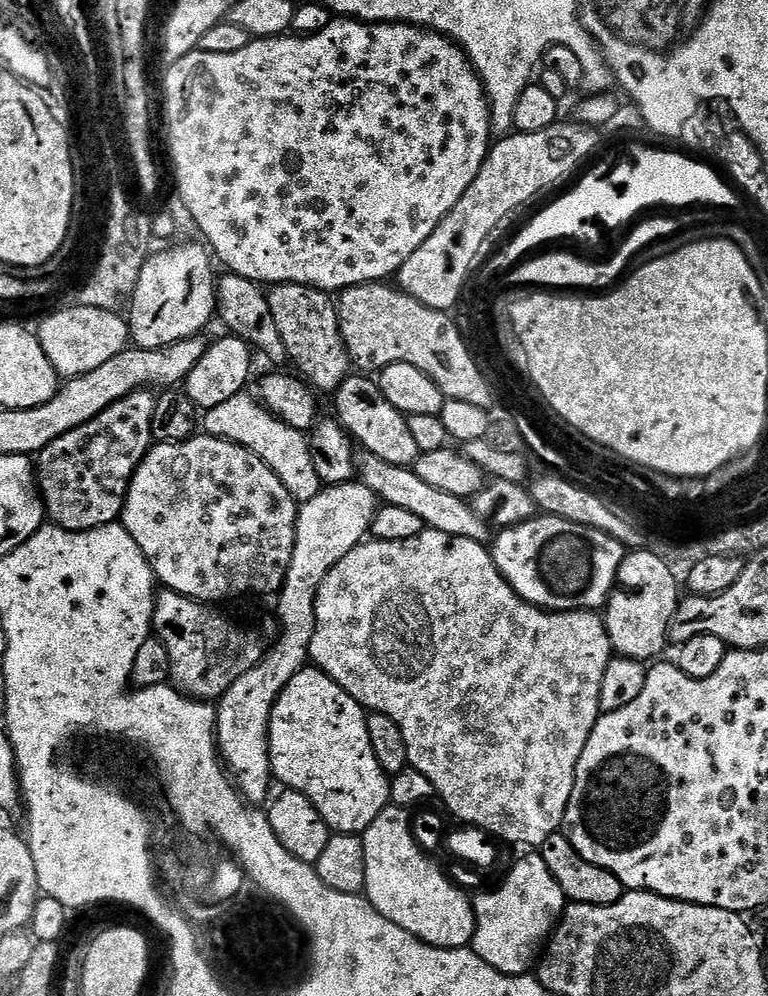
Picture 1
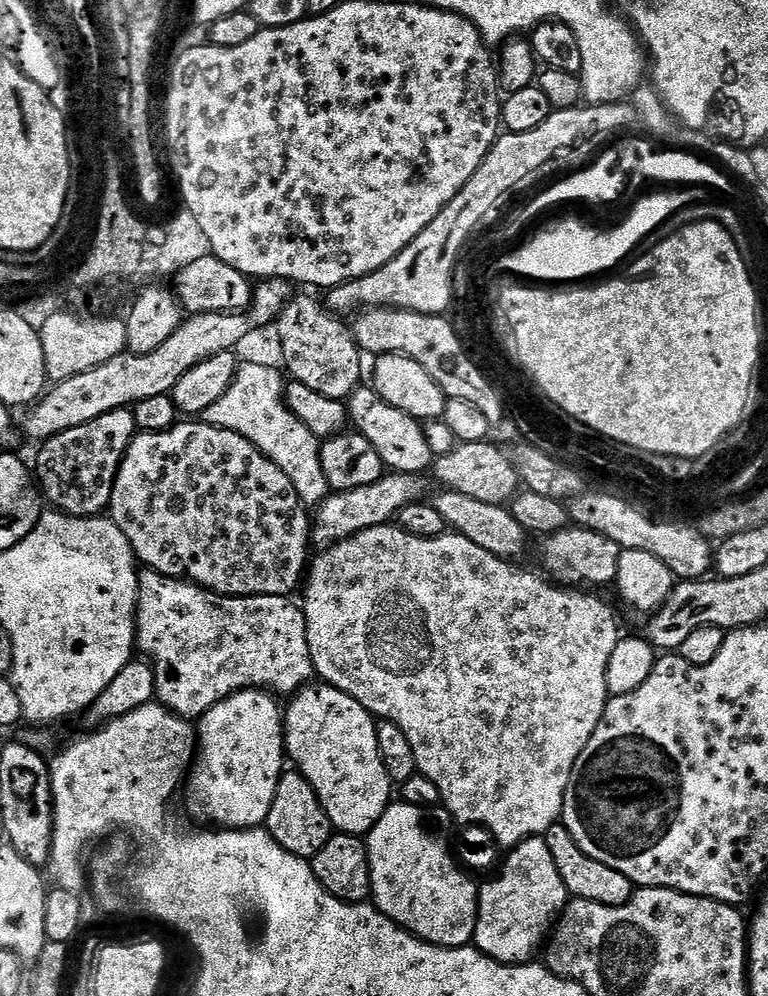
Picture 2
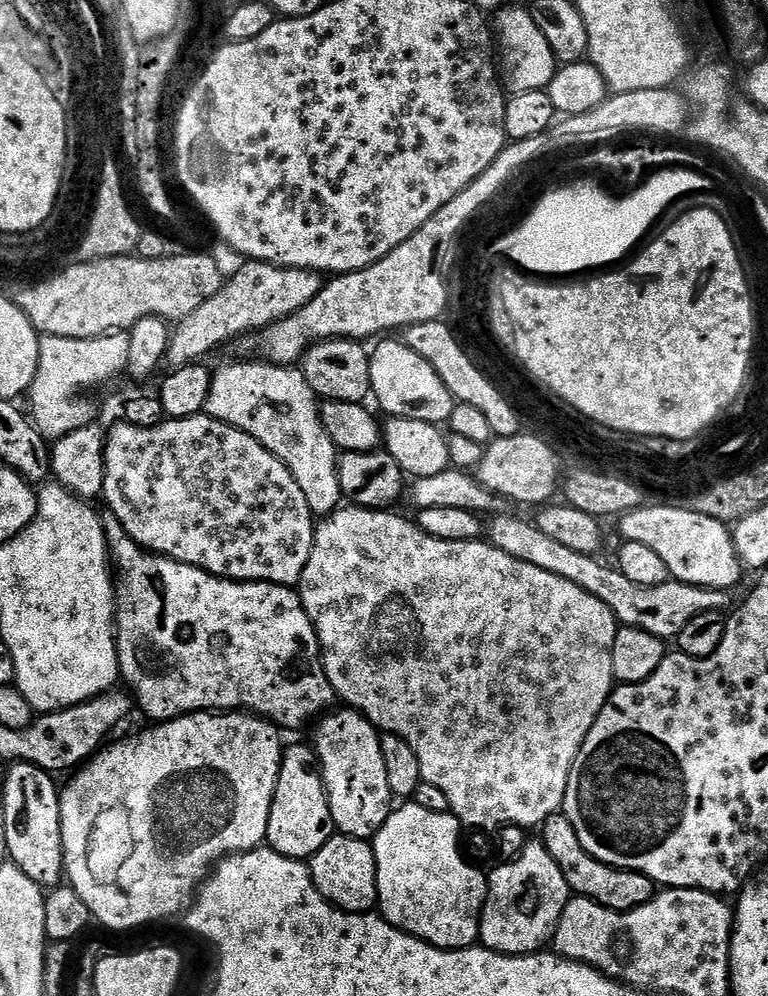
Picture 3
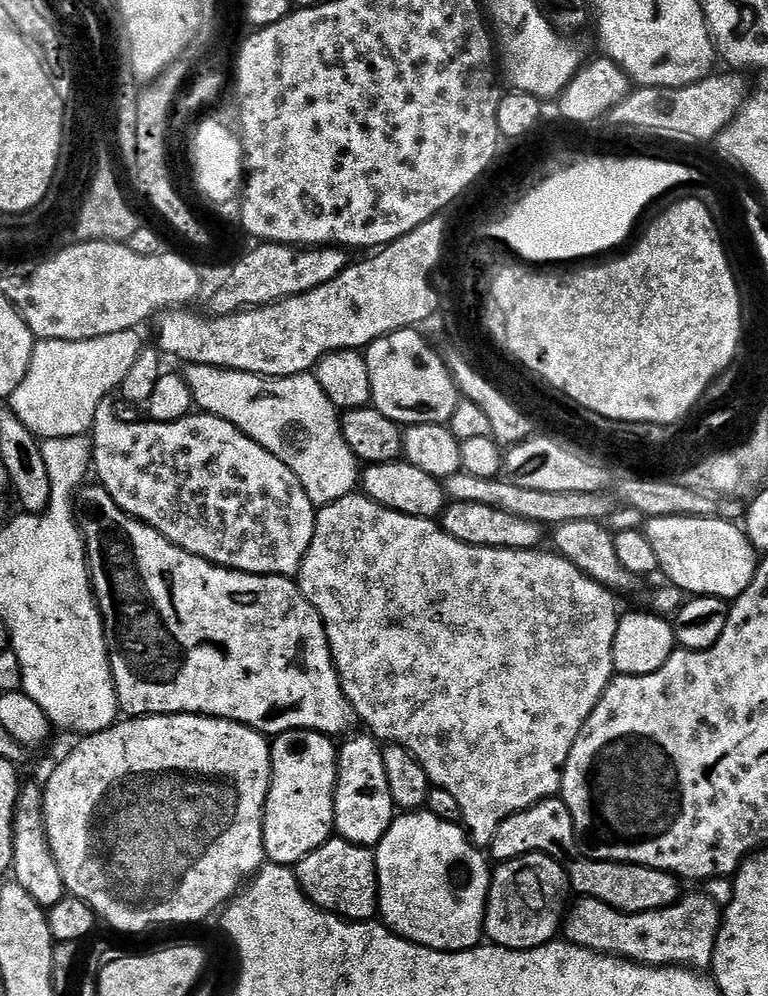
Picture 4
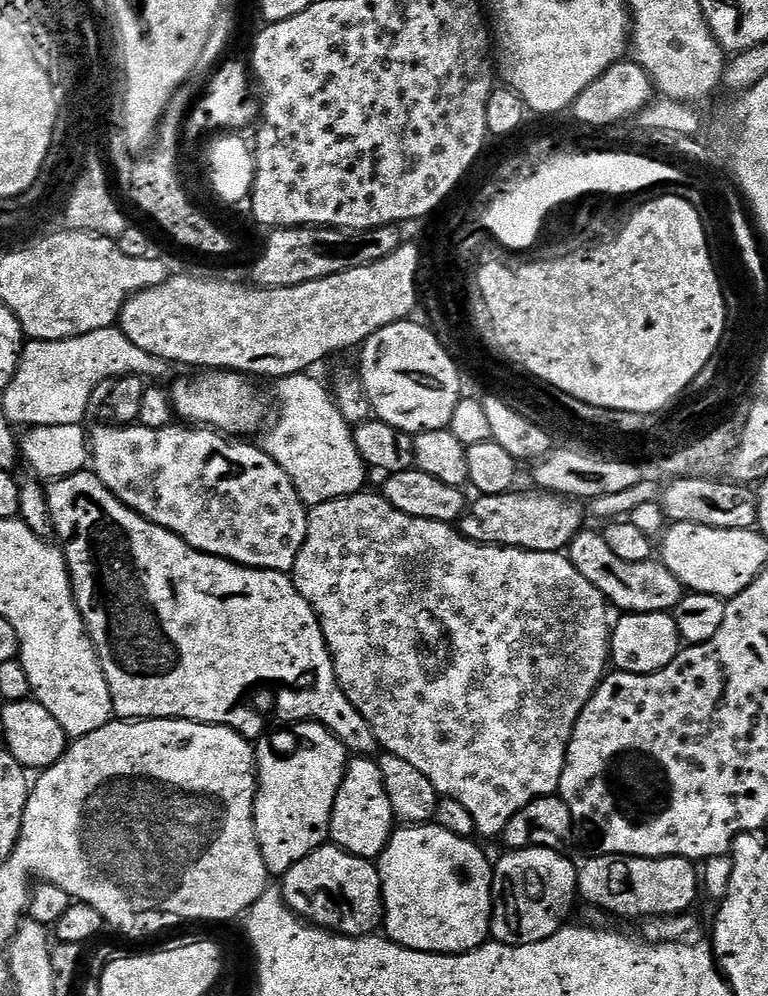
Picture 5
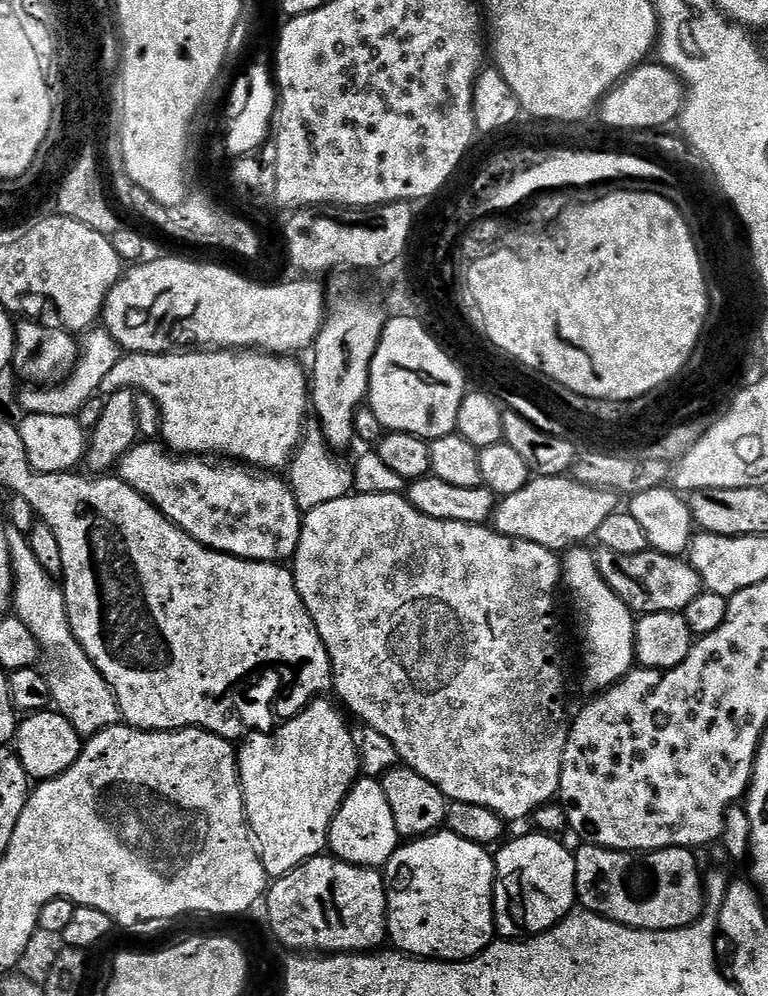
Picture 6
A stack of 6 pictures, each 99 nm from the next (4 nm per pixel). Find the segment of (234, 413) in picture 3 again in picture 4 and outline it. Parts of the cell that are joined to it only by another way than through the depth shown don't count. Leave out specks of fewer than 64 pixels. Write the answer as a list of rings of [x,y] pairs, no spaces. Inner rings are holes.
[[[184,364],[182,375],[186,386],[190,386],[193,405],[203,415],[217,416],[230,422],[242,434],[246,434],[258,446],[270,450],[278,462],[286,462],[294,470],[294,478],[302,482],[310,502],[317,506],[333,504],[338,498],[346,498],[357,491],[362,480],[362,464],[350,450],[342,434],[341,413],[326,398],[326,390],[316,380],[315,375],[303,376],[259,376],[242,370],[219,368],[209,364]]]

